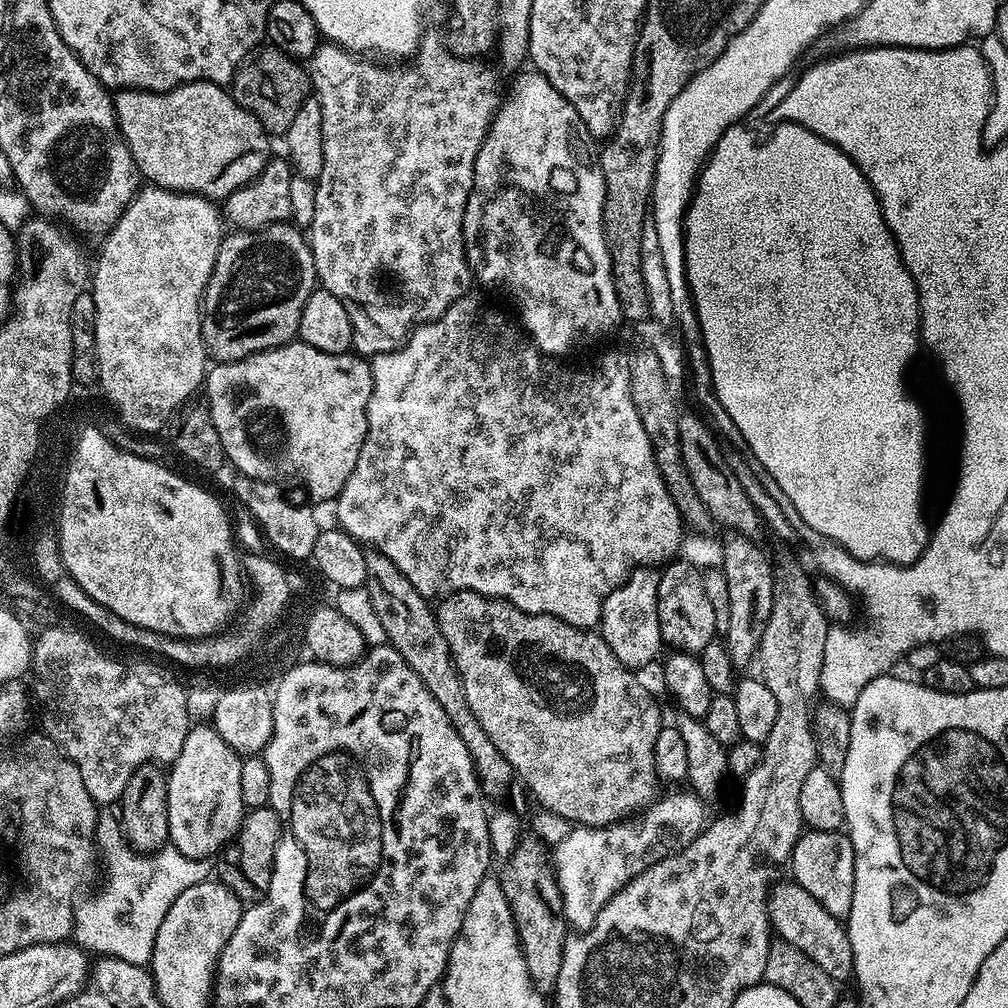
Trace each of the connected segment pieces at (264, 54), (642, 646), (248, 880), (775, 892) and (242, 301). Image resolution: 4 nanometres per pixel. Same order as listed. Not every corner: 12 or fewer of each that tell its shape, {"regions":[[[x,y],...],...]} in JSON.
{"regions":[[[261,46],[237,68],[238,106],[280,138],[309,99],[299,59]],[[635,568],[606,598],[598,631],[627,668],[662,641],[661,569]],[[249,808],[219,853],[219,881],[245,905],[268,895],[282,817]],[[795,881],[768,895],[769,924],[837,984],[854,974],[845,923]],[[220,248],[207,355],[295,341],[317,287],[307,248]]]}

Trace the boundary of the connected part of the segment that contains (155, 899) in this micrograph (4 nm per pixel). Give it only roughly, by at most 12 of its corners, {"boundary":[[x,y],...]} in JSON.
{"boundary":[[119,823],[99,829],[108,882],[77,907],[89,953],[152,963],[158,926],[211,859],[134,851]]}

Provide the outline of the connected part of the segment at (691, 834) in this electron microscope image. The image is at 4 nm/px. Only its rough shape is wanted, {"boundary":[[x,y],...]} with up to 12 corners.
{"boundary":[[691,790],[563,833],[564,917],[587,930],[634,878],[710,823]]}

